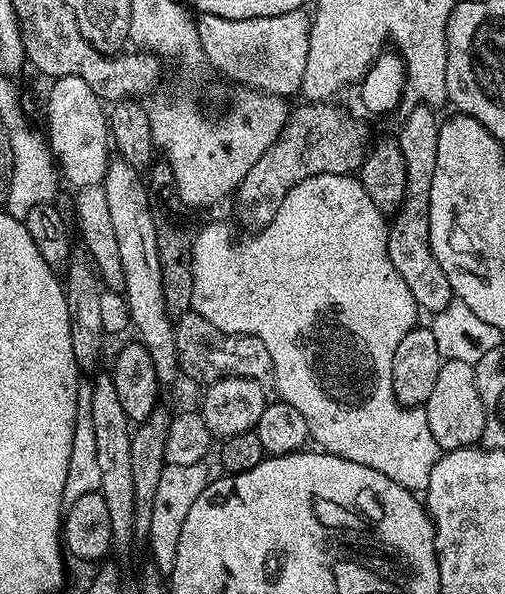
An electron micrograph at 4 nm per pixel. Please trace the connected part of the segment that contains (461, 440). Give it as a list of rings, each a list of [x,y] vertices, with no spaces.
[[[445,359],[438,370],[434,391],[422,405],[422,410],[426,414],[426,422],[430,422],[430,434],[434,442],[438,442],[438,446],[444,452],[479,445],[486,424],[486,414],[482,398],[478,394],[475,367],[466,362]]]

